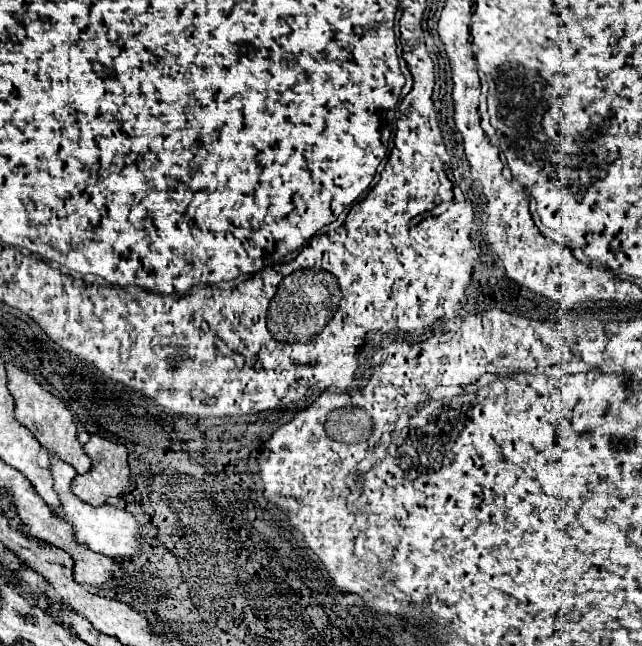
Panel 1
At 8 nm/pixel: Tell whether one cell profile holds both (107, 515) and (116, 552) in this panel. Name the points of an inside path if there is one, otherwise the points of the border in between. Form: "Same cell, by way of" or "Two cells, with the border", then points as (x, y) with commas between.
Same cell, by way of (103, 534)

